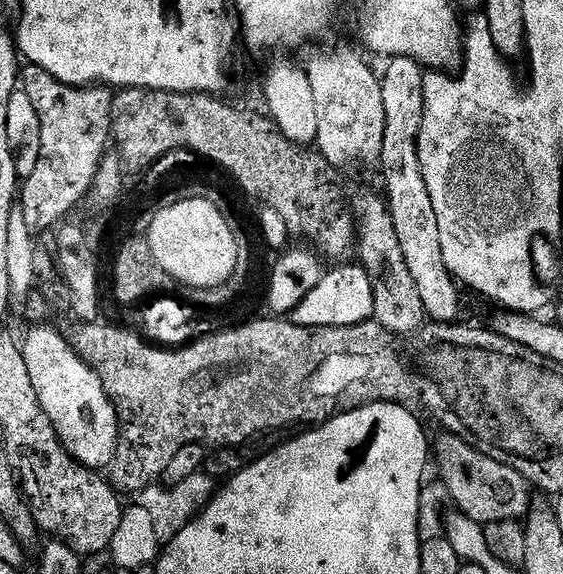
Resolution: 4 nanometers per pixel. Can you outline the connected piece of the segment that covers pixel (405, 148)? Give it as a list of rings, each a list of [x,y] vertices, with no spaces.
[[[392,58],[381,70],[381,100],[385,100],[385,138],[381,144],[379,162],[383,166],[383,182],[387,185],[385,201],[387,211],[391,214],[393,228],[397,228],[397,240],[401,244],[401,252],[405,252],[405,265],[413,276],[413,284],[417,284],[417,292],[421,292],[421,304],[425,308],[428,319],[435,324],[451,324],[459,314],[459,290],[449,268],[445,264],[445,256],[441,256],[441,232],[437,229],[437,212],[433,208],[433,199],[429,196],[429,188],[425,188],[425,178],[421,176],[419,164],[419,129],[423,119],[423,80],[424,67],[412,58]]]

